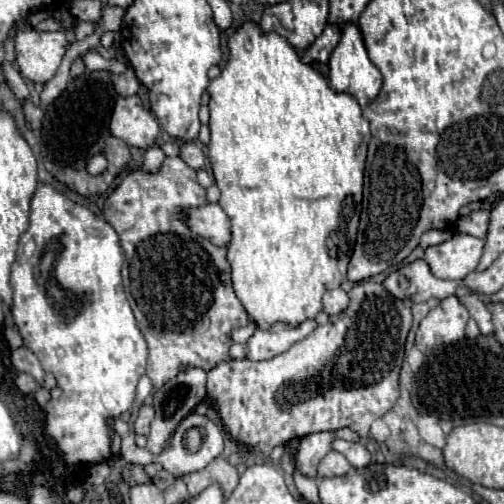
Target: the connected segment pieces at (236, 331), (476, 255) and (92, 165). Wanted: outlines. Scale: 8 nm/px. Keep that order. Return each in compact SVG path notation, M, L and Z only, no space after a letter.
M251 322L251 324L247 324L247 326L243 326L243 328L233 328L231 330L231 340L233 342L241 342L241 344L245 344L251 336L253 336L253 332L255 332L255 324Z
M453 234L449 240L425 248L423 260L437 278L463 280L477 268L483 252L483 240L469 234Z
M95 154L89 162L87 162L87 170L91 174L103 174L107 170L107 160L103 154Z

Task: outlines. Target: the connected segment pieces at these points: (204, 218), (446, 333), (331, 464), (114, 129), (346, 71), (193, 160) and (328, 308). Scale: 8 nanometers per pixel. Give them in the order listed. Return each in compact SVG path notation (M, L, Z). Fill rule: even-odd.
M205 204L199 208L183 210L185 224L201 238L207 238L215 246L227 246L231 240L231 226L227 214L219 204Z
M447 296L419 324L415 344L423 354L431 354L439 346L449 346L465 338L469 310L457 296Z
M331 450L319 464L317 474L319 478L323 476L343 476L347 470L351 468L351 464L347 462L347 458L343 454L339 454L337 450Z
M119 96L111 116L111 134L125 140L129 146L145 150L155 144L159 124L139 96Z
M347 24L341 32L341 40L337 44L337 48L331 54L329 60L329 84L335 92L347 92L351 96L355 96L359 100L359 106L365 108L369 102L373 102L381 90L381 72L371 64L361 32L357 28L357 24Z
M185 142L181 144L181 158L193 168L193 170L199 170L205 166L205 154L203 150L195 144L195 142Z
M337 288L337 290L329 290L323 294L323 310L333 316L333 314L339 314L343 312L345 308L349 306L349 296L343 288Z

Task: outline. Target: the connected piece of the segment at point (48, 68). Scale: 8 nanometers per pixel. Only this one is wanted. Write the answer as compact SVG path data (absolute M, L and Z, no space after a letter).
M29 16L15 20L17 32L13 36L13 42L19 72L31 82L45 84L55 76L69 48L69 42L65 38L65 32L39 32L35 28L25 28L27 24Z

